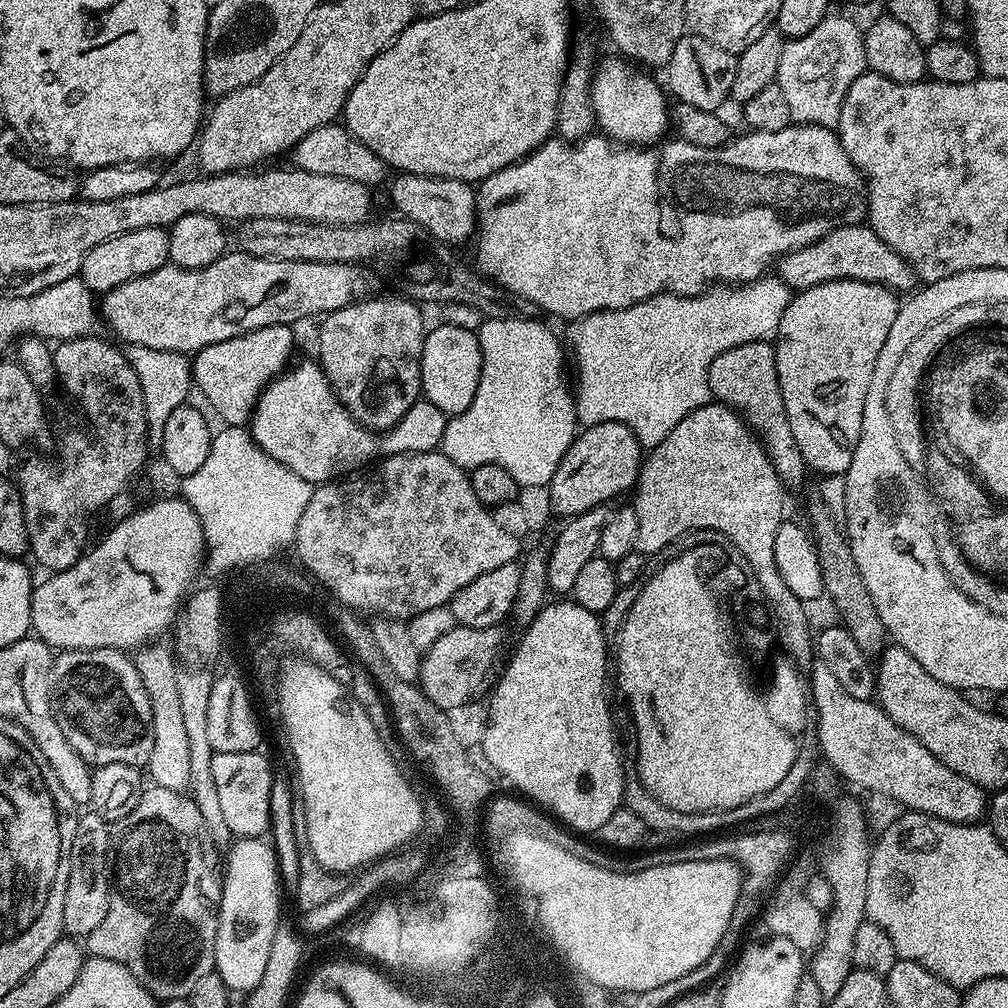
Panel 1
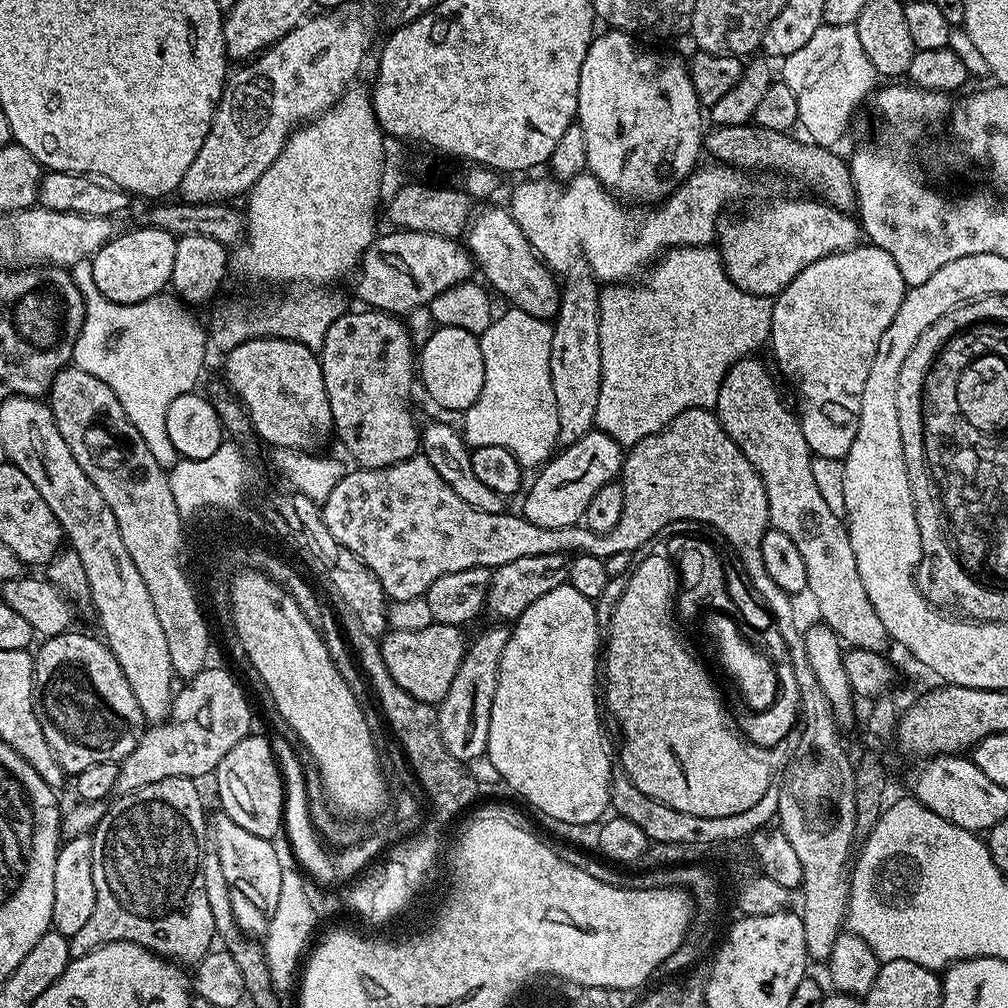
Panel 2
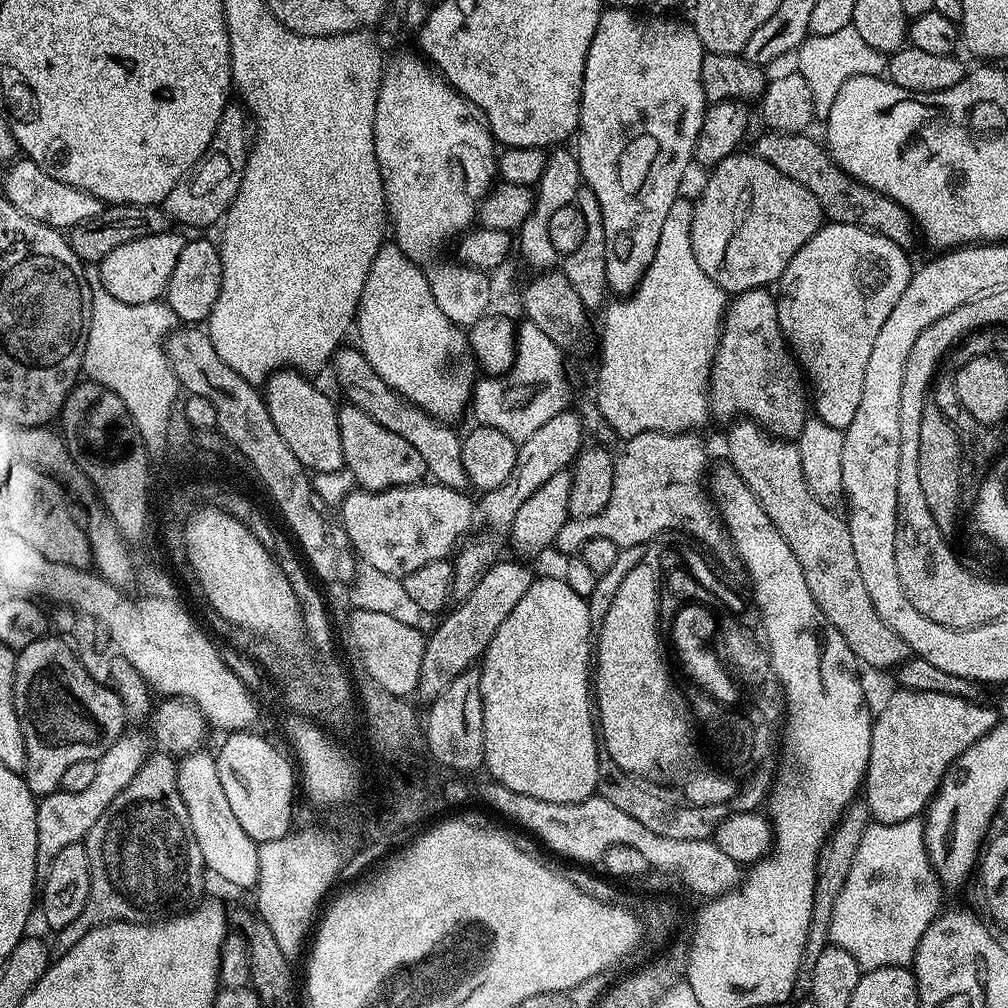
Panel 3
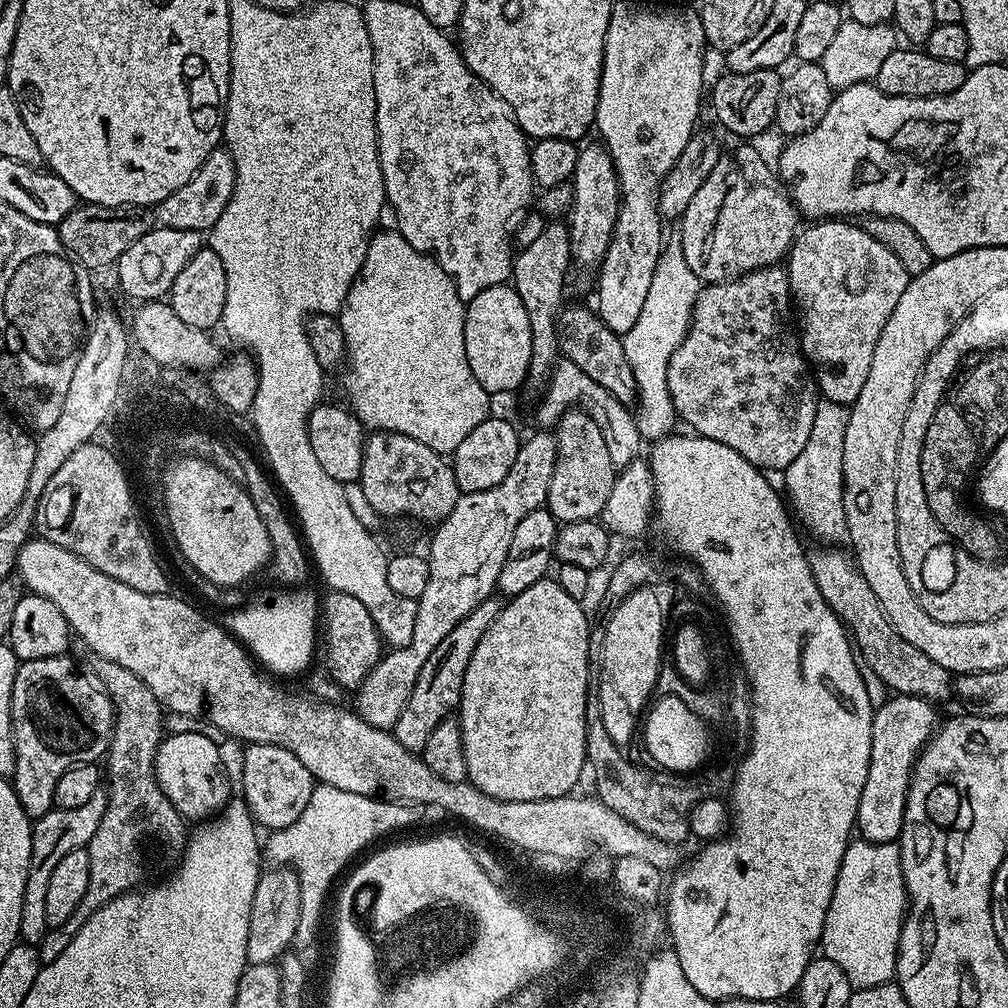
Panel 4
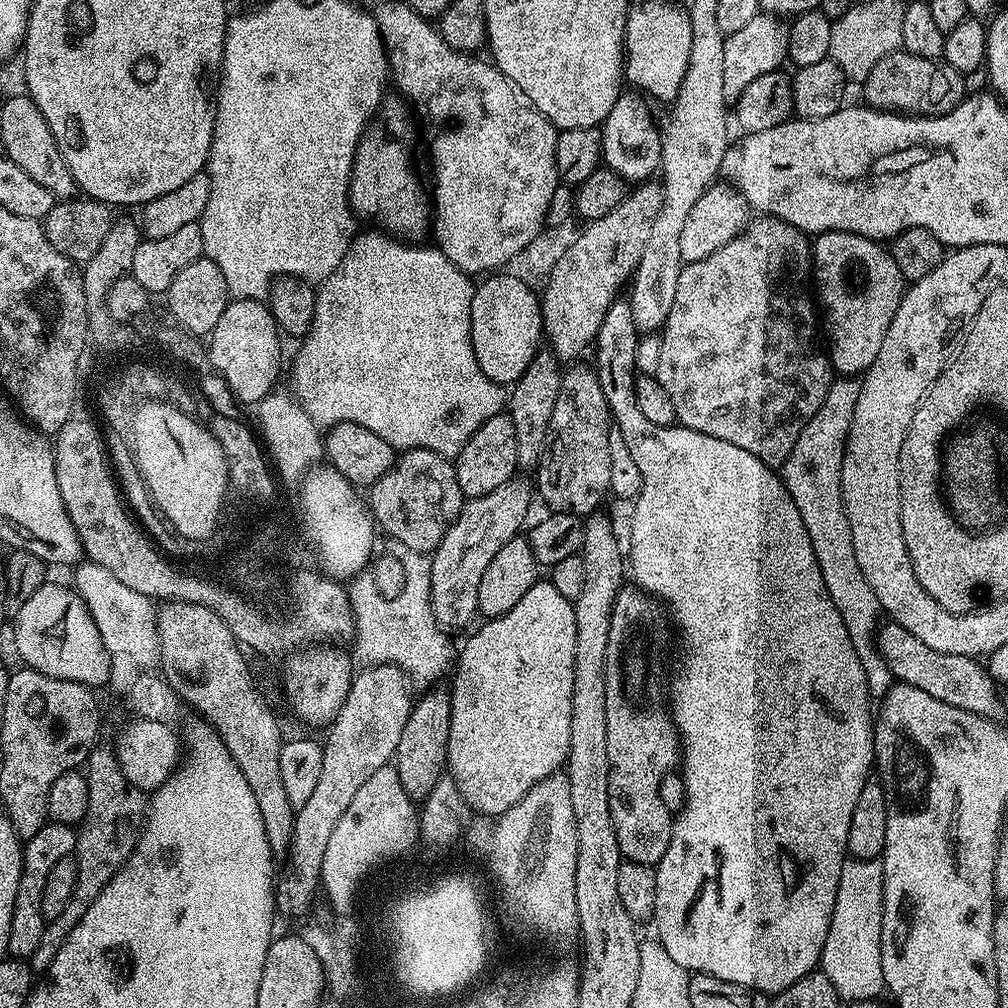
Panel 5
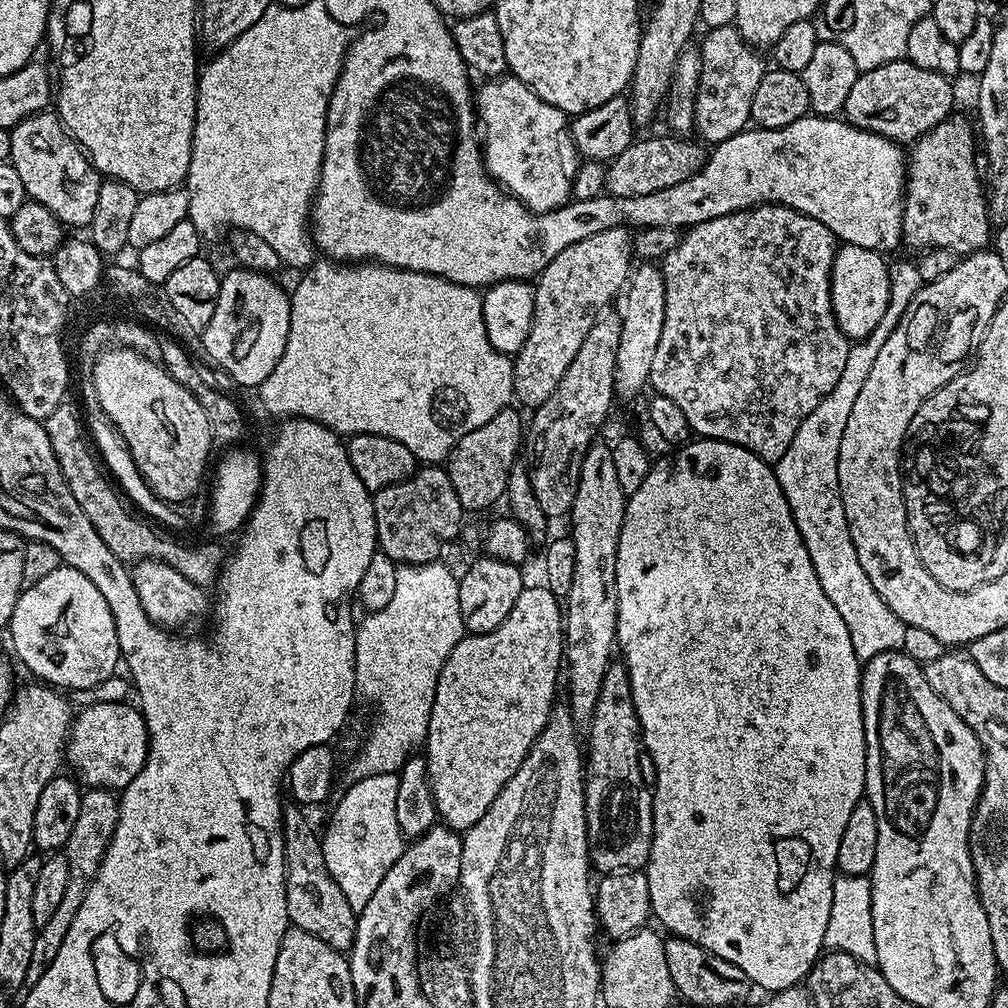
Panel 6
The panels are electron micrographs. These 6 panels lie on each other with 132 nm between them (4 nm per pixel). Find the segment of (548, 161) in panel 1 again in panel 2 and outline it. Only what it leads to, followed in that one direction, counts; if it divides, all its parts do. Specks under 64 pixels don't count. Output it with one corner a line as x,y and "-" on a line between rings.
715,162
709,165
709,168
697,167
691,176
686,177
674,191
655,206
625,206
616,196
601,186
598,178
585,174
575,176
563,186
552,178
528,180
513,190
510,211
536,255
552,269
553,273
561,274
560,272
564,271
567,273
573,267
571,264
580,255
584,255
585,262
592,267
591,275
597,281
605,285
628,282
639,277
657,257
667,252
669,248
679,248
690,244
708,246
717,239
718,225
721,223
720,215
723,214
724,207
734,203
735,200
742,199
747,194
748,180
741,169
729,168

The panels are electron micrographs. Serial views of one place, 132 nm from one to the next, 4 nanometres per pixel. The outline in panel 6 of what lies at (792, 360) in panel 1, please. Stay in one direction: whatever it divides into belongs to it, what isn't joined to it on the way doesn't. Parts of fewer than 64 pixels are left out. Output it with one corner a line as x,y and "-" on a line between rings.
841,243
836,249
830,278
830,298
834,318
849,341
865,340
878,326
882,314
886,314
886,302
890,302
889,261
874,248
863,248

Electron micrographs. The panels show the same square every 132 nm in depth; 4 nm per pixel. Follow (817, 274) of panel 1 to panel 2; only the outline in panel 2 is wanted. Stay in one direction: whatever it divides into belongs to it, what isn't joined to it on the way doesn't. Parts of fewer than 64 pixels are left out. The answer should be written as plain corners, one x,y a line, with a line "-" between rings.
808,199
812,200
772,200
719,229
718,251
726,274
738,287
775,298
810,262
861,243
862,229
855,215
831,208
819,199

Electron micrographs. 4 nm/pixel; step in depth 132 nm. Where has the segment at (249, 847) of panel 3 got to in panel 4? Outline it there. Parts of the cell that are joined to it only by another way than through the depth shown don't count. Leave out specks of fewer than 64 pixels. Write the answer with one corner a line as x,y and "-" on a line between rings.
176,732
160,741
154,762
156,781
173,806
188,822
215,817
230,799
228,780
220,765
220,748
204,732

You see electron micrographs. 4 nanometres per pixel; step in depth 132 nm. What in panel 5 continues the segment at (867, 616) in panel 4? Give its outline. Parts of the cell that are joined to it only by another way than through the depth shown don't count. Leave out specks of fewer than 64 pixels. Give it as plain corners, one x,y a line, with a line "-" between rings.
891,622
879,625
875,641
881,658
899,683
926,690
926,694
930,694
930,698
938,698
938,702
946,702
958,710
973,712
986,720
996,722
1001,719
1000,700
996,697
997,685
979,659
930,650
930,646
918,642
918,638
910,634
910,630

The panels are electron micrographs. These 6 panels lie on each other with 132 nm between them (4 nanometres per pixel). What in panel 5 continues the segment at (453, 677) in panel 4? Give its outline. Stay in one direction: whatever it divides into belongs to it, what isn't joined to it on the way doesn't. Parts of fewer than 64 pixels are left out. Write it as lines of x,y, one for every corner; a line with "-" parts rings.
440,686
425,691
424,696
412,705
410,718
406,718
406,727
402,730
402,738
398,741
398,750
394,757
394,767
406,792
413,802
422,802
434,790
434,782
446,772
448,756
448,731
450,730
450,710
452,697

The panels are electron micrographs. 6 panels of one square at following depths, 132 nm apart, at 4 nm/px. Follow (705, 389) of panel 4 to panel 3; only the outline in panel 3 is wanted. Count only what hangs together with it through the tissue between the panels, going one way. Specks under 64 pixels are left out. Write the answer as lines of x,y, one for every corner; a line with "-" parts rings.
755,288
731,297
712,363
708,402
715,415
747,418
773,436
795,441
810,415
810,392
782,334
776,296
770,293
768,288

